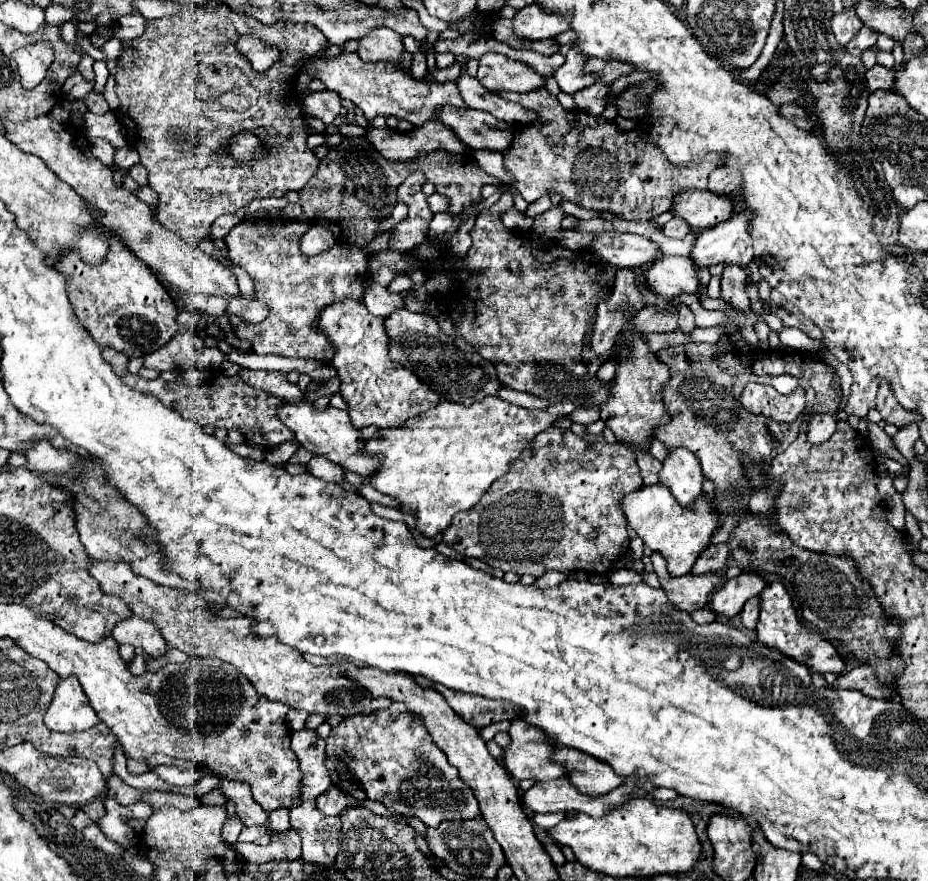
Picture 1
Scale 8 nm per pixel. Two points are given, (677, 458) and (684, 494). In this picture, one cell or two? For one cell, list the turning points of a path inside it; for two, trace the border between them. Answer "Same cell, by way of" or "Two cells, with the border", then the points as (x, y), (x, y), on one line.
Same cell, by way of (681, 496)

